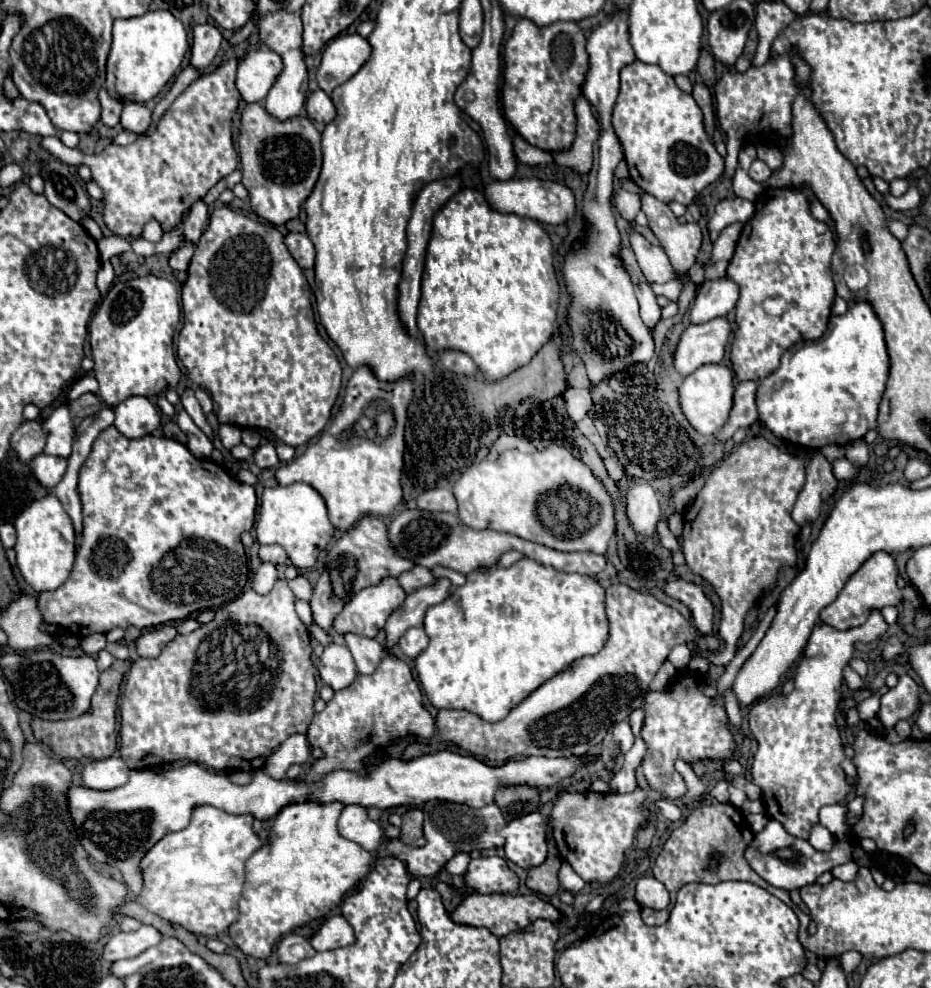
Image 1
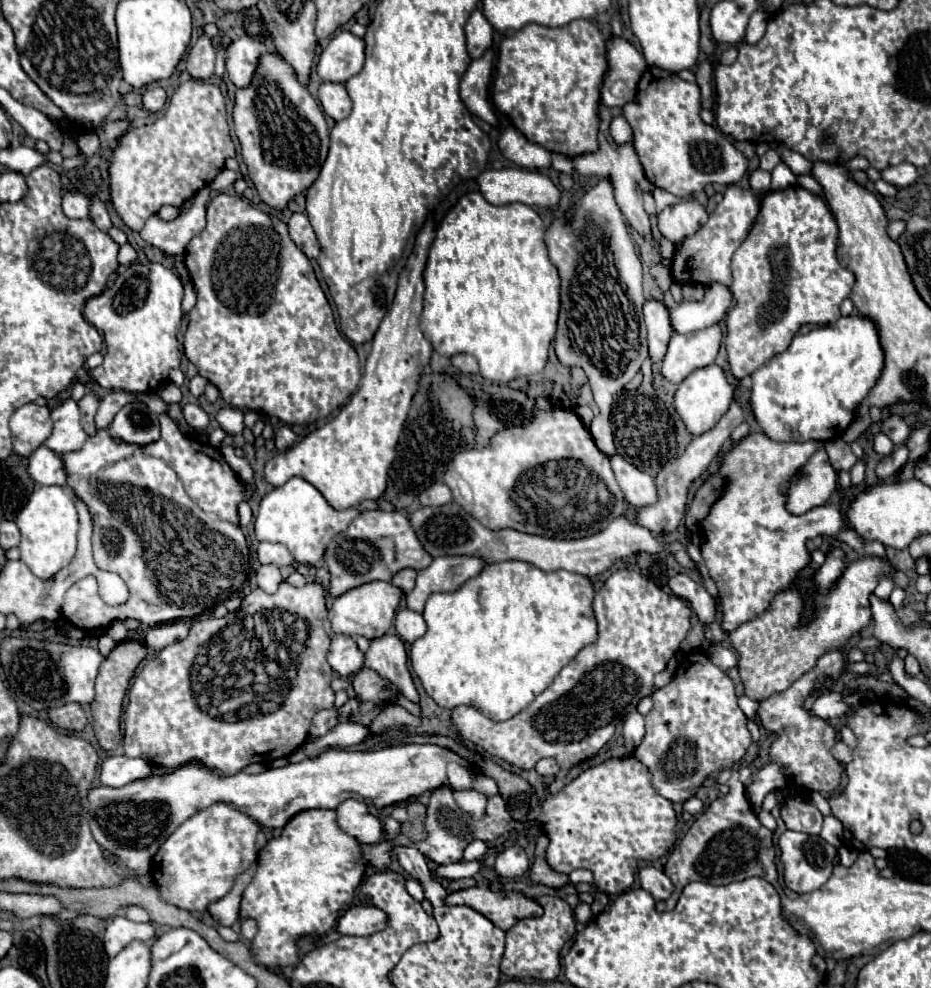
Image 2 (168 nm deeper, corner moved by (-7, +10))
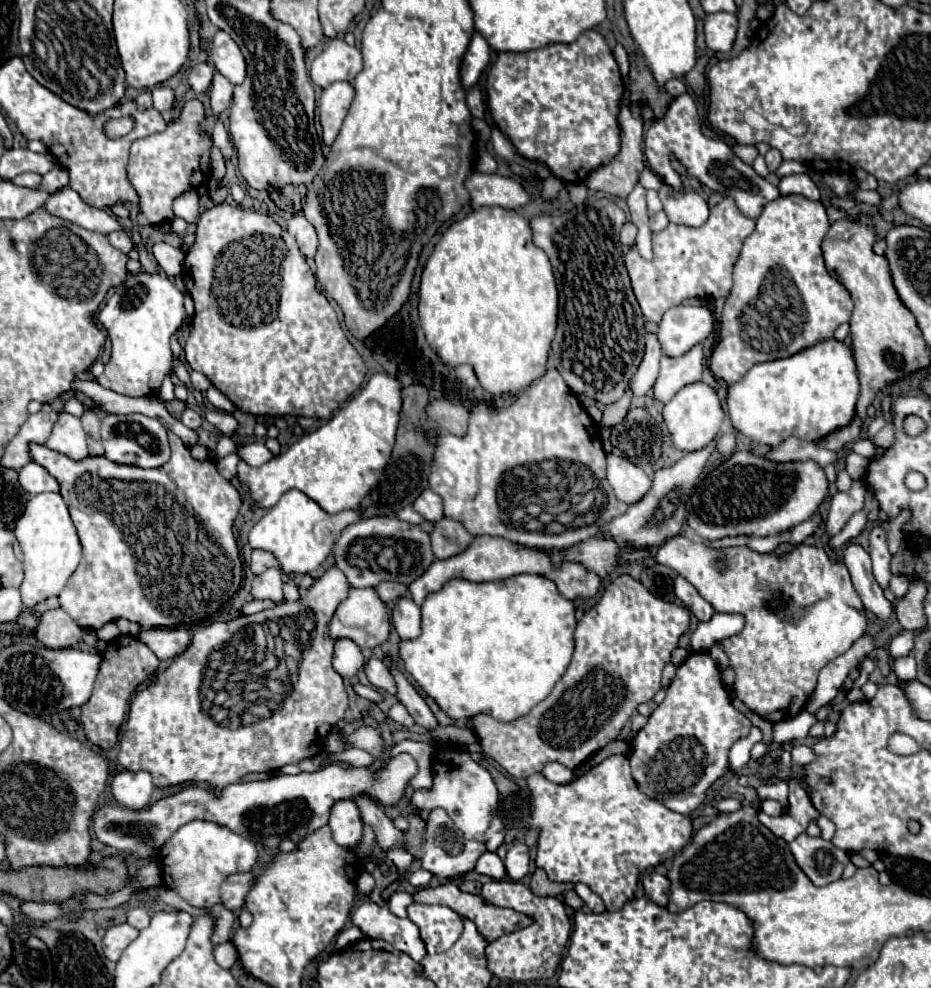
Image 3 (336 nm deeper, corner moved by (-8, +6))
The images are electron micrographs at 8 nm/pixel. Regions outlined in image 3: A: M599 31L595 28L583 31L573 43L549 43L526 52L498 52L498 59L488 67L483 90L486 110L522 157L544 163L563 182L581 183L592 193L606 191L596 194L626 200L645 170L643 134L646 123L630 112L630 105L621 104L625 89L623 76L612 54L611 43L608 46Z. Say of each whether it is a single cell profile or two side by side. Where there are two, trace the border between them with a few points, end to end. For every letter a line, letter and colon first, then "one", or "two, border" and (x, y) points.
A: two, border (621, 104), (616, 117), (619, 148), (608, 162), (594, 168), (583, 179), (583, 183)

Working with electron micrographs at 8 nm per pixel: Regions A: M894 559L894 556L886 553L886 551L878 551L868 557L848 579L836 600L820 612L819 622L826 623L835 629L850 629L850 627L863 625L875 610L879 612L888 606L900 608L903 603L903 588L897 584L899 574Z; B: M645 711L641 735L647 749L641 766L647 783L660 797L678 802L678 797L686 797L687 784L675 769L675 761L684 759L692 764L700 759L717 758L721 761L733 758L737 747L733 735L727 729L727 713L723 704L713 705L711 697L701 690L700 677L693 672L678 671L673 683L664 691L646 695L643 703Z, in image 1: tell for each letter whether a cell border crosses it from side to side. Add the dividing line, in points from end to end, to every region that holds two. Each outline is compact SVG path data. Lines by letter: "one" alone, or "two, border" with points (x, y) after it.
A: one
B: one

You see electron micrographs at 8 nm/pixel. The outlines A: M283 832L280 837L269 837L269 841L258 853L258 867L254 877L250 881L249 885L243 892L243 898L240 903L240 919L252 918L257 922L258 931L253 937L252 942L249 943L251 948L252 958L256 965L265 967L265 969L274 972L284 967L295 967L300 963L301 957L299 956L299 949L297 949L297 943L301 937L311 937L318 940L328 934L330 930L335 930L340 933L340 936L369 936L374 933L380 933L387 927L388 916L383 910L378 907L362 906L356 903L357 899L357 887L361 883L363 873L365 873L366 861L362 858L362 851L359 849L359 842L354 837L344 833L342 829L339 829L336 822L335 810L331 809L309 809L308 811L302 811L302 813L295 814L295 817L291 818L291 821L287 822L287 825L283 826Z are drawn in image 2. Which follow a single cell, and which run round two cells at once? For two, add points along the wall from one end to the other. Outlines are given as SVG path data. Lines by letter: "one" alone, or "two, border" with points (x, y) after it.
A: two, border (355, 904), (350, 905), (339, 916), (335, 929)

